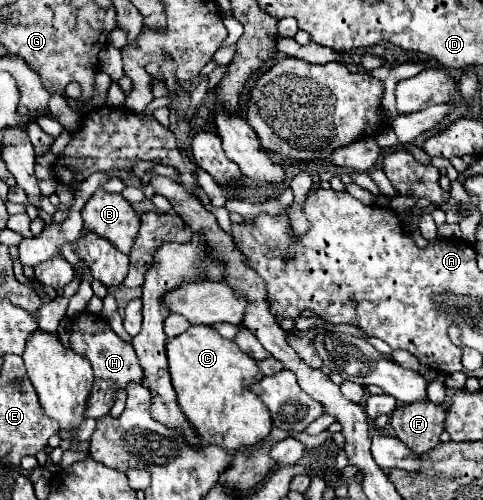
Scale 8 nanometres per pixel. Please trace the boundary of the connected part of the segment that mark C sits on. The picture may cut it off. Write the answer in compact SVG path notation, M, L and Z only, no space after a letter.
M191 326L185 334L173 338L167 342L167 356L169 356L169 372L171 382L177 394L177 404L181 406L183 414L191 422L191 426L197 430L197 434L209 442L217 444L219 448L225 448L229 454L235 454L239 448L249 448L261 440L265 440L271 434L271 416L261 398L253 392L249 392L249 384L263 378L257 362L249 358L245 352L233 344L233 340L221 338L211 326Z

